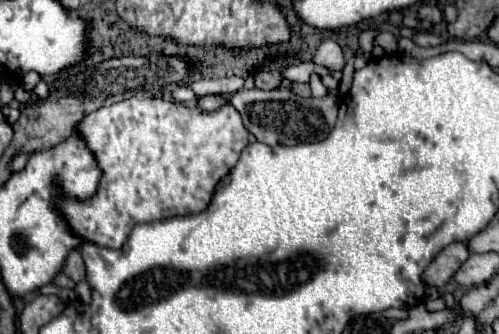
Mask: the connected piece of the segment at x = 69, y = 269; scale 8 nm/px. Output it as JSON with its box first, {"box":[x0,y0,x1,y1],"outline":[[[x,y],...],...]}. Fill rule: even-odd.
{"box":[63,251,85,283],"outline":[[[71,251],[67,257],[67,263],[63,267],[63,273],[67,277],[71,277],[75,283],[85,279],[85,271],[83,271],[83,257],[79,255],[79,251]]]}

